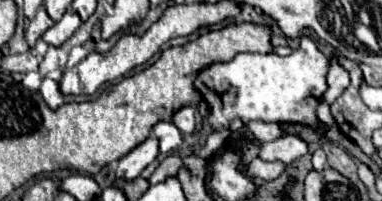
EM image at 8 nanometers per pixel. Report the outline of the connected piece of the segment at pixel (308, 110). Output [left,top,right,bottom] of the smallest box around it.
[195,36,329,132]

